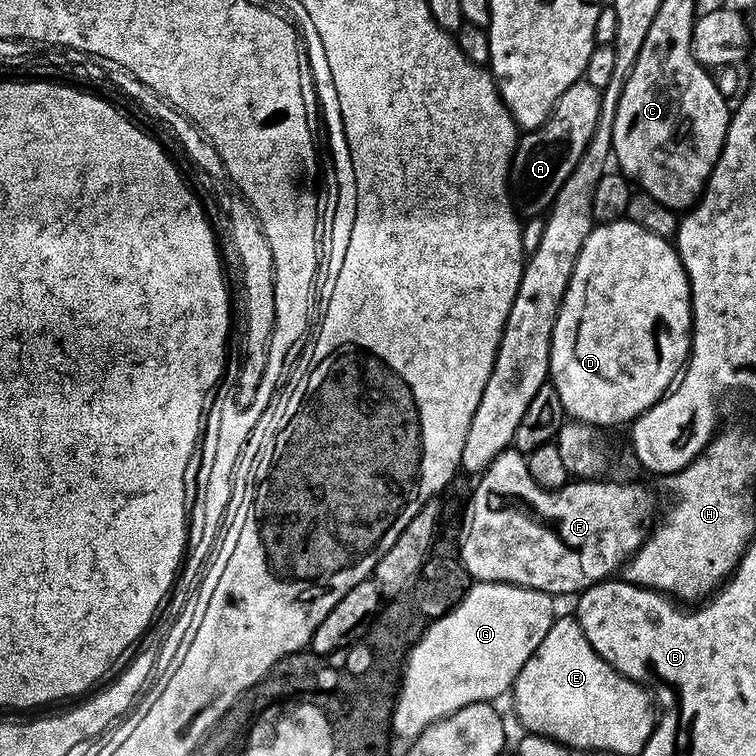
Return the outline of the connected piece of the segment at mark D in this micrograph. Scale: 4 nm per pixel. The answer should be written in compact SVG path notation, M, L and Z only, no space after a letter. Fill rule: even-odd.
M627 218L611 220L609 224L596 224L592 232L582 242L582 250L578 254L578 262L574 262L574 274L570 274L570 282L566 286L566 294L562 298L562 306L558 310L558 318L554 322L552 341L550 342L550 366L548 374L554 390L558 390L558 398L562 402L565 413L573 420L581 420L597 429L612 428L615 424L631 425L643 412L650 410L675 385L688 363L688 353L692 350L692 291L686 270L676 253L673 241L667 236L659 236Z

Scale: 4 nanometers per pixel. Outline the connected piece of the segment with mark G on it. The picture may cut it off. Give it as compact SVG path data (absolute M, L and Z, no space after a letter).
M476 582L463 595L464 604L448 619L436 624L431 635L416 648L415 656L412 656L404 687L405 701L396 712L396 729L393 733L397 737L416 739L434 722L462 710L462 706L481 703L485 698L496 698L492 696L500 696L503 692L505 695L518 678L522 666L526 666L526 658L538 650L542 638L546 638L546 630L550 630L558 615L557 601L549 592L542 590L530 590L513 584Z

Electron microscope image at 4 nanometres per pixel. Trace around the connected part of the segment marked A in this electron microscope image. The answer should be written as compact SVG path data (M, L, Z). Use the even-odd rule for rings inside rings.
M582 78L574 82L574 86L558 98L548 121L540 128L525 131L517 139L510 180L514 185L514 207L521 217L543 217L556 201L562 182L566 182L566 178L570 178L570 170L578 166L578 158L582 158L582 150L586 150L594 134L594 126L598 126L600 94L601 89L590 86L588 80Z

